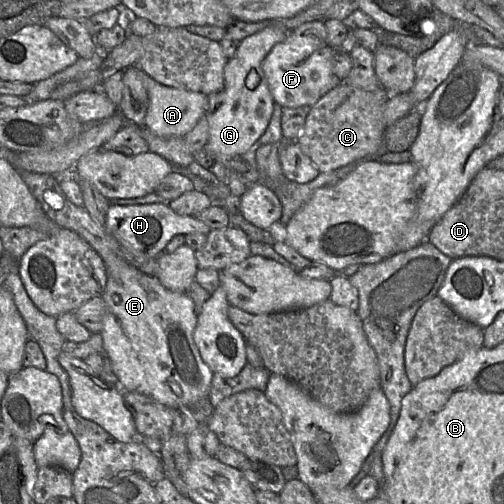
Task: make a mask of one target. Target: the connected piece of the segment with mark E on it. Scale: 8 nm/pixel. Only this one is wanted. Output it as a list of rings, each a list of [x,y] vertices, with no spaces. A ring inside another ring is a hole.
[[[126,264],[125,269],[112,269],[112,276],[107,272],[107,283],[101,298],[105,303],[103,327],[100,331],[104,353],[111,360],[122,391],[143,394],[170,409],[190,407],[209,396],[213,372],[202,360],[193,340],[198,316],[187,292],[169,291],[157,277]]]

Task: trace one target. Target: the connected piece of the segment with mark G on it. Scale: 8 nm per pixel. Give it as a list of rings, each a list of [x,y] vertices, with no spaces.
[[[269,25],[238,43],[235,55],[224,68],[224,88],[209,95],[209,107],[205,115],[209,125],[209,139],[204,146],[206,153],[217,161],[227,163],[249,154],[265,132],[275,104],[262,62],[271,49],[284,41],[291,30]]]

